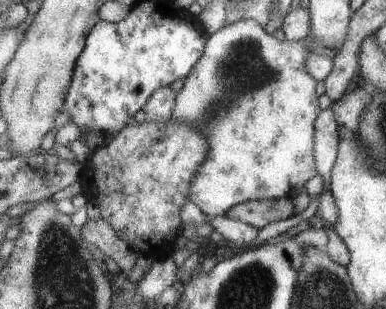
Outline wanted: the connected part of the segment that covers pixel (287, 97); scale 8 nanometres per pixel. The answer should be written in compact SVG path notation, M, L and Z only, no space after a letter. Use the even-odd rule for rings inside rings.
M255 19L241 20L209 35L203 57L178 91L172 119L201 123L209 135L209 157L193 179L191 201L209 217L225 217L233 207L257 200L295 199L305 183L320 175L315 165L315 121L322 113L317 79L309 73L310 46L321 43L309 35L301 41L278 39Z

